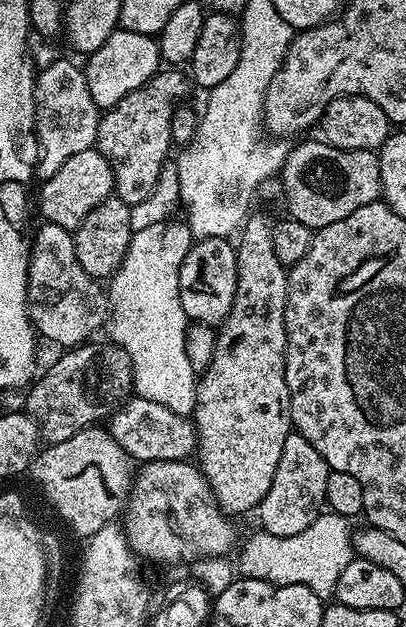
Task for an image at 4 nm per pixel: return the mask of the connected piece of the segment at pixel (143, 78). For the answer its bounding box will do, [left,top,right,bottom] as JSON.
[83,29,161,111]

